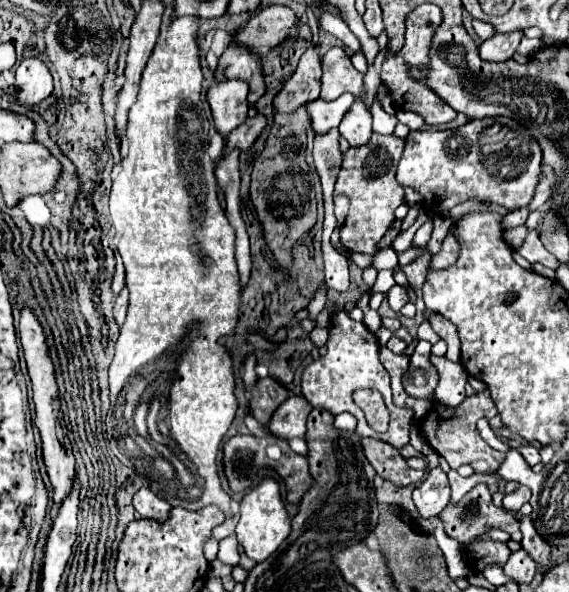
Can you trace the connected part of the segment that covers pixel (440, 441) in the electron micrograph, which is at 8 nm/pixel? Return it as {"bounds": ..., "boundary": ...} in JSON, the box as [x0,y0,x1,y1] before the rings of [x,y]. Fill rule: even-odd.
{"bounds":[420,390,506,472],"boundary":[[[482,390],[482,392],[474,392],[472,396],[466,396],[462,404],[454,406],[454,408],[448,408],[440,402],[434,402],[432,408],[428,410],[428,414],[424,416],[420,428],[422,428],[422,434],[426,438],[426,442],[450,464],[450,468],[460,468],[462,464],[470,464],[474,468],[474,472],[488,472],[490,470],[496,470],[506,454],[504,452],[498,452],[494,448],[490,448],[478,434],[476,430],[476,422],[480,418],[490,418],[496,416],[496,406],[490,398],[490,392],[488,390]]]}

